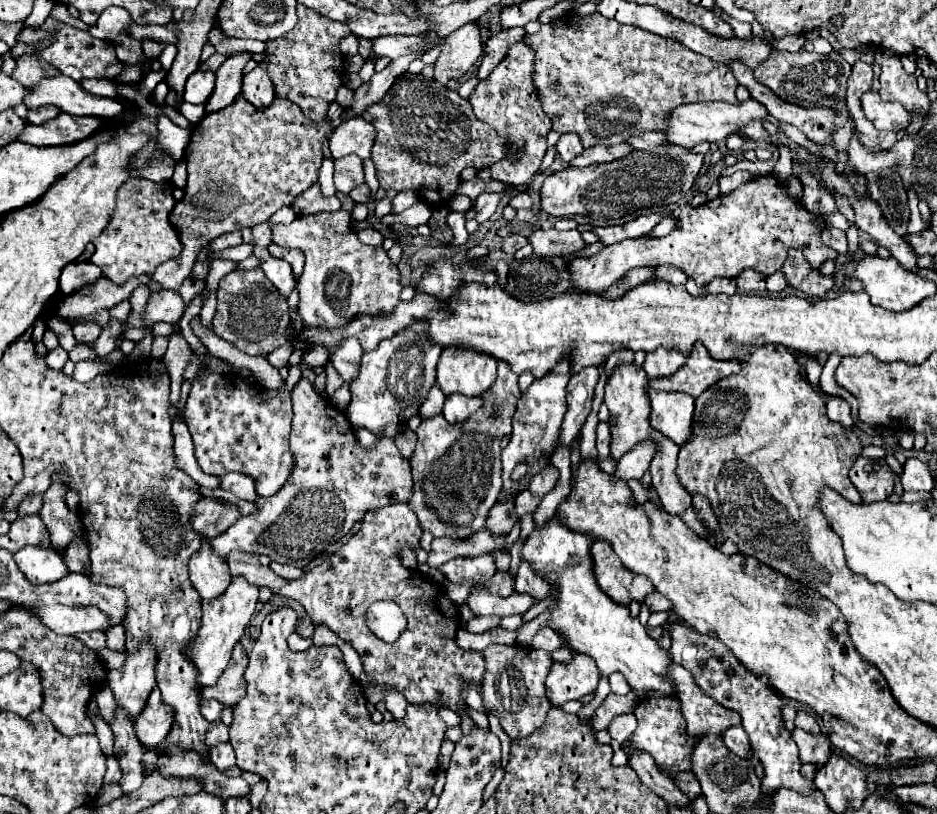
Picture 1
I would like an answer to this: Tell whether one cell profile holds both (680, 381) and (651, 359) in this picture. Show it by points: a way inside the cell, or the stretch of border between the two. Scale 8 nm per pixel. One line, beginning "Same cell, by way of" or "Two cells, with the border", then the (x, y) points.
Two cells, with the border (650, 380), (654, 378), (671, 377), (673, 373), (676, 373), (679, 369), (681, 369), (683, 365), (685, 365), (686, 356)

